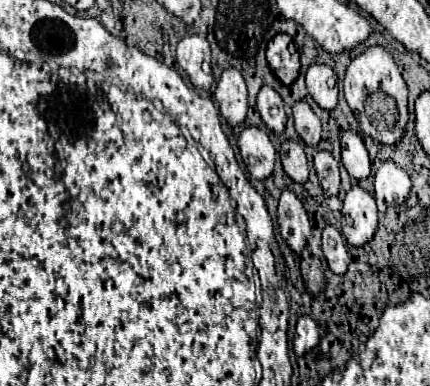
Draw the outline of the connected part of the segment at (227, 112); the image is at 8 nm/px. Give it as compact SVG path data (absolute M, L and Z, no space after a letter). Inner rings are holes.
M230 67L222 71L214 97L220 105L220 113L230 125L238 125L244 121L248 111L248 91L246 91L244 77L238 69Z

